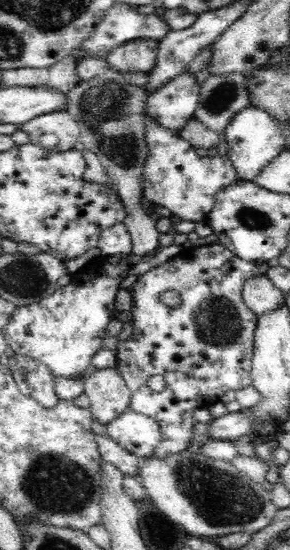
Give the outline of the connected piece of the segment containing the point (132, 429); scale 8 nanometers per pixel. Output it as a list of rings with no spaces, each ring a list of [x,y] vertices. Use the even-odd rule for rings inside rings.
[[[130,407],[106,424],[106,428],[108,435],[119,446],[140,457],[151,457],[161,440],[159,424],[153,418],[139,414]]]

